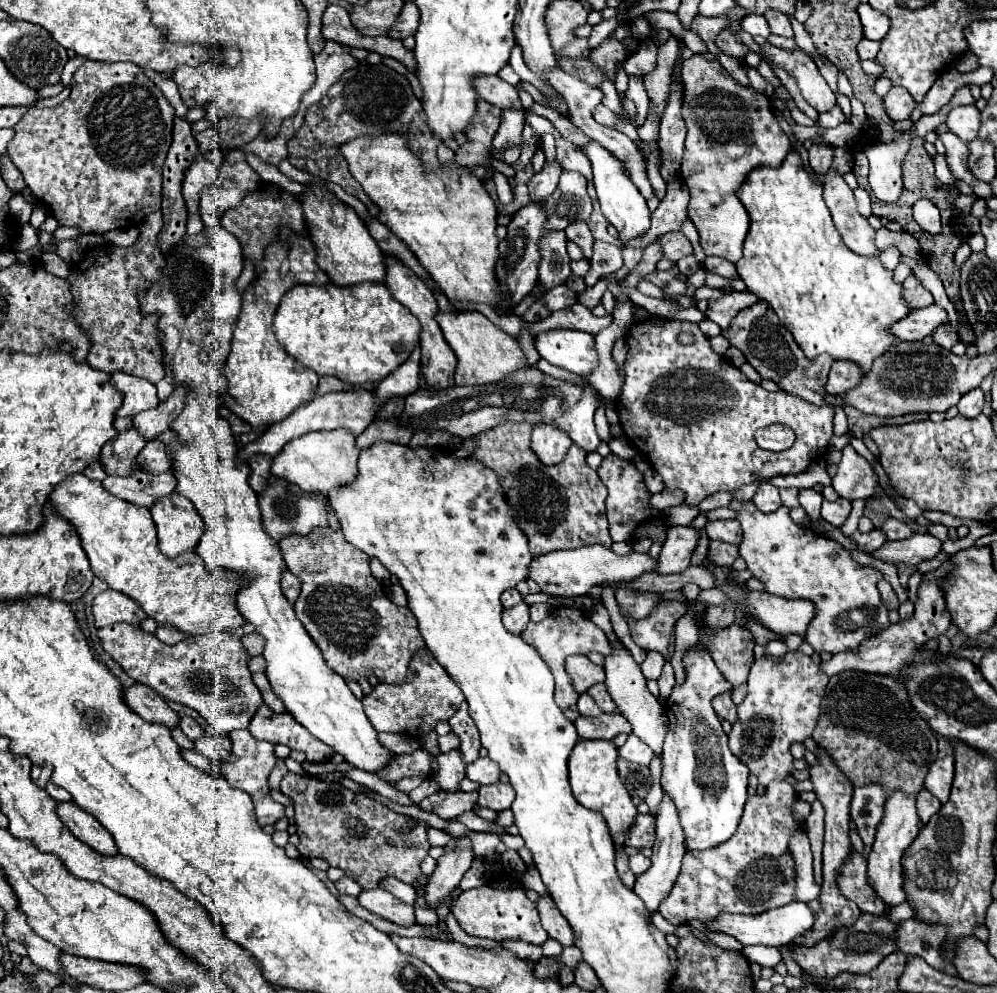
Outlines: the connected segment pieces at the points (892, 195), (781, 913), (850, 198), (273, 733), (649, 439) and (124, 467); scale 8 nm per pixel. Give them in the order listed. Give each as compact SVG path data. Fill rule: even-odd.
M963 86L963 88L959 88L959 90L955 92L953 100L945 106L945 110L939 110L939 112L933 114L933 116L921 116L921 120L917 120L909 130L901 132L897 140L893 140L893 142L889 142L889 144L867 144L867 146L861 148L861 152L867 156L869 166L871 166L871 168L869 168L869 184L871 184L871 190L873 190L873 194L875 194L879 200L895 202L895 200L901 196L901 192L903 192L901 166L903 166L903 158L907 156L907 150L909 150L911 140L917 138L917 136L923 138L927 132L931 132L931 130L935 130L939 124L943 124L943 122L945 122L945 114L949 112L949 106L965 106L965 104L975 104L975 98L971 96L971 92L969 92L967 86Z
M791 902L787 906L769 910L767 914L757 914L757 916L741 916L741 914L721 914L709 930L715 932L725 932L735 936L741 944L763 944L763 946L785 946L791 944L793 938L803 936L807 930L813 928L815 922L815 912L809 908L807 902Z
M829 172L823 188L825 188L823 198L827 202L827 208L831 210L835 228L839 230L843 242L857 254L863 256L879 254L873 242L875 230L871 228L867 218L859 214L853 190L845 184L845 180L839 174Z
M263 704L249 724L249 732L271 744L285 744L291 750L301 750L307 756L307 762L323 764L329 762L335 750L321 740L313 738L291 712L275 714L267 704Z
M665 318L637 322L627 334L627 346L629 352L625 360L625 384L617 402L621 428L627 434L629 442L651 462L653 470L663 478L665 488L681 490L685 494L685 504L697 506L703 498L721 490L735 492L741 486L769 480L773 476L799 474L813 460L827 454L829 440L833 436L833 406L813 406L799 396L785 394L783 390L767 392L759 384L749 382L727 358L711 350L709 338L699 330L697 322L679 322ZM681 330L689 330L695 336L695 342L691 346L683 346L677 342L677 334ZM775 422L787 424L797 432L793 448L771 452L757 446L755 430Z
M135 426L127 428L125 432L121 432L115 440L111 440L111 442L107 442L103 446L101 462L105 466L105 472L107 474L119 474L119 476L129 474L133 464L135 464L137 454L141 452L141 448L145 444L147 444L145 436L141 436ZM113 454L117 456L119 462L113 462Z

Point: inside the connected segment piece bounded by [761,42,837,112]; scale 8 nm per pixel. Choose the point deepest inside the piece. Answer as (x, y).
(798, 63)

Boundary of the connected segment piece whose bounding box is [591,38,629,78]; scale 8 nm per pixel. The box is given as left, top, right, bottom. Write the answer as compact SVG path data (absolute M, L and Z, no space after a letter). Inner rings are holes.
M605 38L593 52L591 52L591 60L595 64L599 64L611 78L615 74L615 62L625 62L629 54L625 52L625 48L621 46L621 42L617 40L609 40Z

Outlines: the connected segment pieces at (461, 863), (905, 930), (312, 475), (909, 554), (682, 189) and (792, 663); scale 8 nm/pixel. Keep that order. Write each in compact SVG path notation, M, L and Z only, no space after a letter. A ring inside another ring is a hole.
M461 838L459 846L437 860L437 868L431 874L425 886L425 900L431 910L437 910L439 904L459 886L463 874L469 870L473 860L473 848L469 838Z
M909 918L909 920L901 922L897 928L897 948L901 952L905 952L907 956L919 954L935 970L958 976L953 964L943 962L943 958L939 954L939 944L941 944L943 936L945 936L945 928L939 928L939 926L933 928L915 918Z
M331 430L331 432L309 432L301 438L295 438L281 450L281 454L273 460L273 476L283 478L301 486L305 492L319 492L327 496L333 488L341 488L343 484L353 484L357 478L357 456L355 436L347 430Z
M913 534L907 540L885 542L871 556L889 564L919 564L923 560L931 560L941 550L941 540L931 534Z
M679 178L669 182L665 198L659 202L657 210L651 216L649 230L641 237L629 241L626 246L644 249L665 231L679 232L681 226L685 224L685 220L689 220L687 206L689 206L687 186Z
M799 650L787 652L779 662L767 656L753 660L747 696L737 706L737 722L729 732L729 748L761 786L787 780L795 770L791 744L811 738L821 714L821 698L827 682L829 676L819 670L819 664Z

